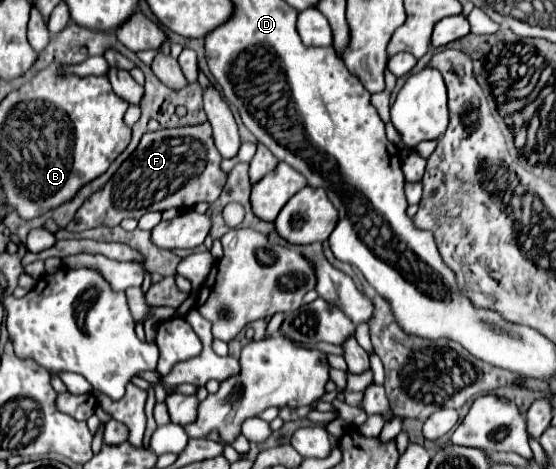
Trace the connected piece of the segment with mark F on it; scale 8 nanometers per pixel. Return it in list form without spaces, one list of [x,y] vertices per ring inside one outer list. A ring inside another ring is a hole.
[[[208,121],[202,125],[144,133],[136,151],[120,165],[120,169],[100,191],[92,193],[82,203],[66,229],[80,233],[102,225],[116,227],[122,219],[140,219],[148,211],[166,211],[170,207],[186,209],[200,201],[214,203],[220,197],[228,177],[228,173],[220,169],[220,163],[222,155],[214,145],[212,127]]]

